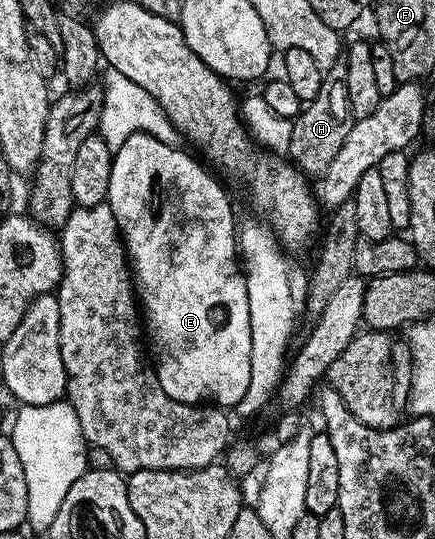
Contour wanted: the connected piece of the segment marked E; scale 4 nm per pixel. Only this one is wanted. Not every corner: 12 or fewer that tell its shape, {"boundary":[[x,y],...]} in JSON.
{"boundary":[[142,132],[114,151],[159,386],[251,386],[239,224],[214,173]]}

